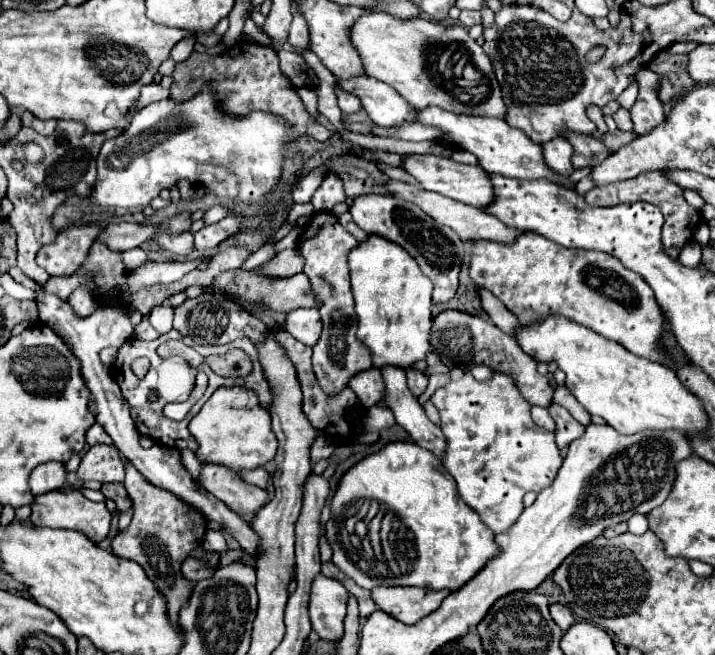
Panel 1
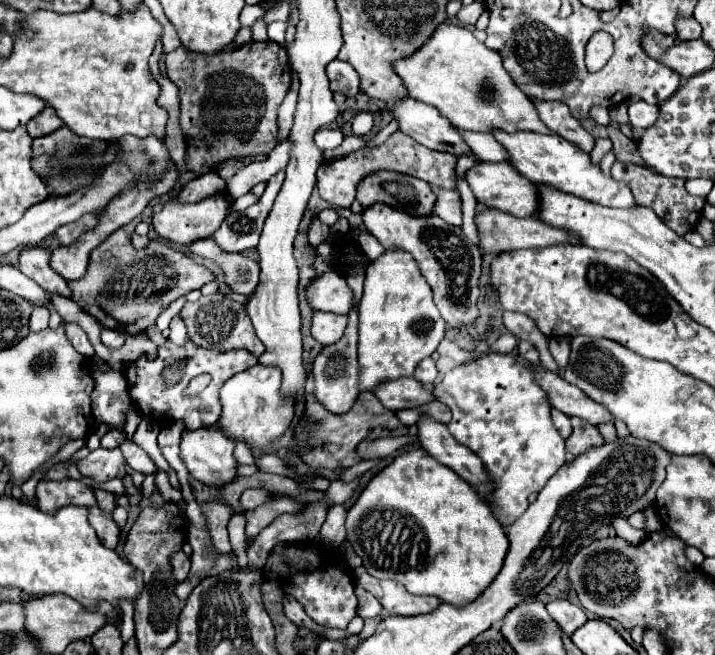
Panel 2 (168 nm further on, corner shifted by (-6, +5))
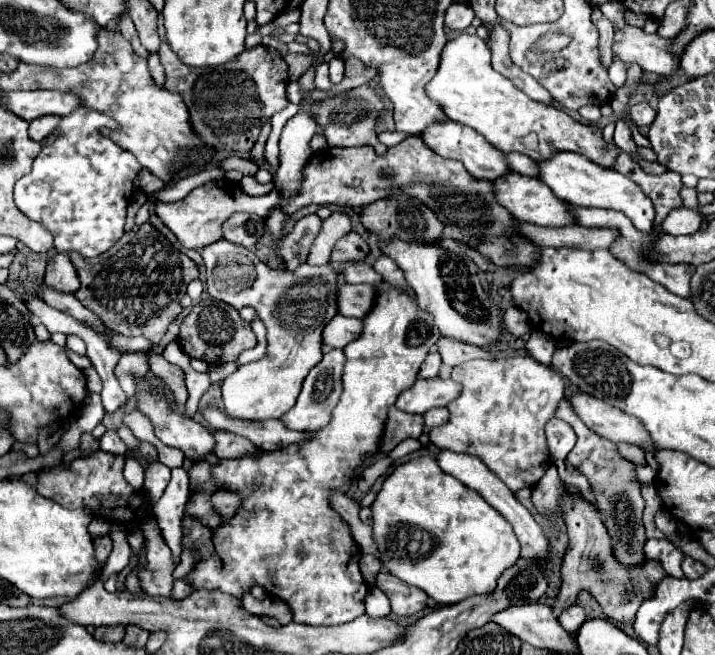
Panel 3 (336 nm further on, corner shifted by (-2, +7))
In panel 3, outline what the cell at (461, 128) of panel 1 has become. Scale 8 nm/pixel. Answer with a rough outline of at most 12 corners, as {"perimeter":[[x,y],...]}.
{"perimeter":[[584,155],[536,161],[558,199],[622,211],[654,231],[652,201],[622,173]]}

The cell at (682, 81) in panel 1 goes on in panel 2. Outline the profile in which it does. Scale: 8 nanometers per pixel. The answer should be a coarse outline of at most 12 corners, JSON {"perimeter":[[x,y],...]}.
{"perimeter":[[646,29],[642,49],[656,59],[666,49],[676,45],[676,35]]}

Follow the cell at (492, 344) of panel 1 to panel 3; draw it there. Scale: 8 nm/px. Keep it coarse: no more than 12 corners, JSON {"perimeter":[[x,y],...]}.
{"perimeter":[[588,393],[566,401],[584,425],[614,443],[656,453],[632,415]]}

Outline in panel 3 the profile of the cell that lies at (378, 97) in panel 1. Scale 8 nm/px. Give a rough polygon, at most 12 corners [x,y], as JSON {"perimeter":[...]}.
{"perimeter":[[458,121],[430,123],[420,137],[476,179],[502,177],[502,153]]}

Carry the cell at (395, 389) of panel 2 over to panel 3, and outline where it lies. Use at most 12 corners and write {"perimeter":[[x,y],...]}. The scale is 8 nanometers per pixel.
{"perimeter":[[418,379],[396,407],[426,413],[458,397],[452,379]]}

